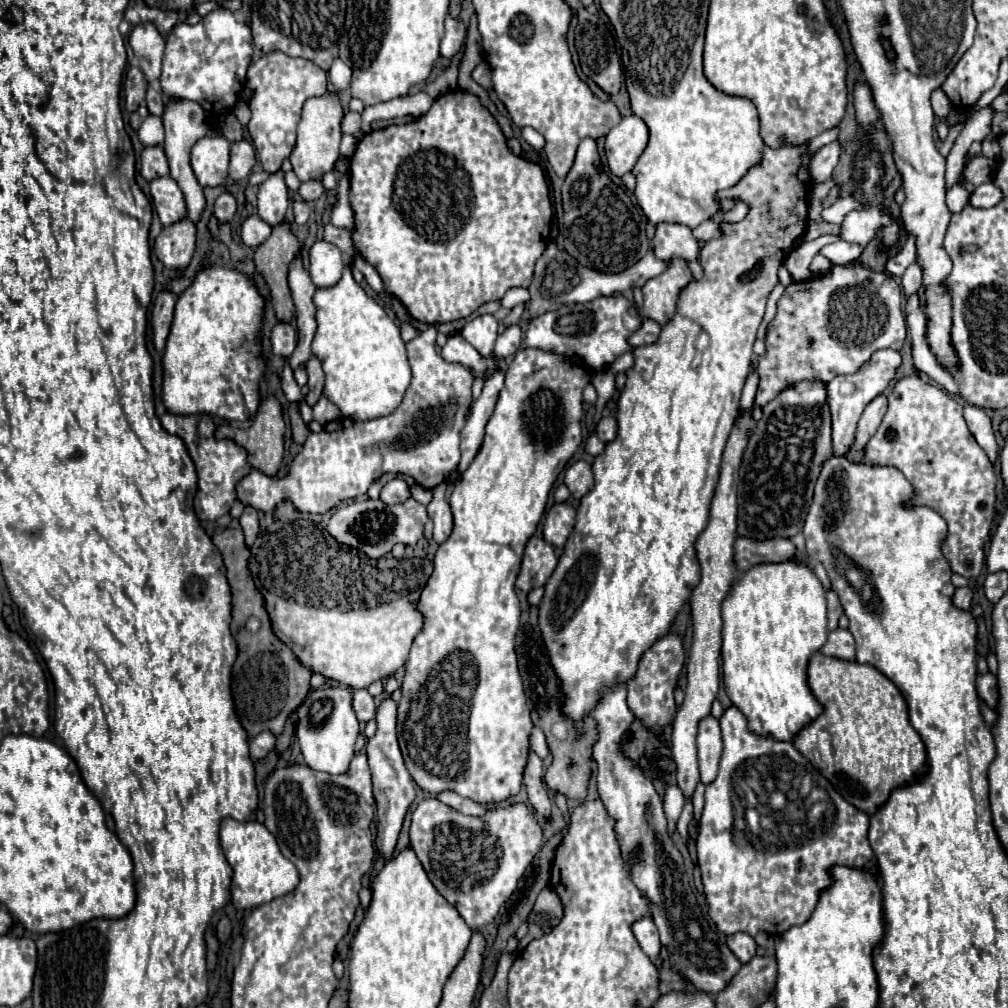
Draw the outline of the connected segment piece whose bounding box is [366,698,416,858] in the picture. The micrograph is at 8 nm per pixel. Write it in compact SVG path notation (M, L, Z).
M386 698L380 702L378 710L376 710L376 734L372 738L368 738L366 742L366 756L368 756L368 764L372 770L372 784L374 784L374 798L376 798L376 806L378 806L378 834L376 834L376 848L380 852L380 856L390 858L392 850L396 846L398 840L398 832L402 828L404 816L410 808L410 804L416 798L416 788L414 782L410 780L410 774L406 770L404 758L400 754L398 748L398 738L396 738L396 702L392 698Z

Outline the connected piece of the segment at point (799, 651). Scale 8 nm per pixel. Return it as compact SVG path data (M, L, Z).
M798 558L786 560L786 562L776 562L776 564L756 564L752 566L748 572L744 572L742 576L736 578L736 582L732 582L726 598L722 600L722 620L724 620L724 628L722 628L722 662L724 662L724 682L726 682L726 692L732 700L734 706L738 706L750 724L750 730L756 734L772 734L776 740L792 740L792 736L804 728L810 720L814 720L820 712L822 706L818 704L818 700L812 696L808 682L806 682L806 666L808 666L808 658L812 656L812 652L820 650L826 642L828 630L826 630L826 592L818 580L818 576L814 574L814 570L810 566L806 566L804 562L798 562Z

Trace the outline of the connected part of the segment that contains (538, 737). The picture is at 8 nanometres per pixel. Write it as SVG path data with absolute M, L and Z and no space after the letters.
M534 727L531 731L529 741L530 750L534 750L541 759L545 759L548 756L549 748L542 730Z

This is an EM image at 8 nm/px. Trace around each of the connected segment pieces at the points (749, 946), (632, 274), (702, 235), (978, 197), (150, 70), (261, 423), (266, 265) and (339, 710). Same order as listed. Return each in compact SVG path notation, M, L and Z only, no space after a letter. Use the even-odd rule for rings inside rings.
M744 932L728 936L728 948L734 952L734 956L742 964L746 964L748 960L752 960L756 956L756 942L750 934L744 934Z
M550 242L544 250L544 254L538 258L536 262L536 270L534 270L534 280L530 284L530 302L528 302L528 312L532 318L550 312L550 310L558 310L560 306L566 304L586 304L592 302L600 296L612 296L612 294L622 294L630 288L640 288L646 284L646 280L658 276L660 272L664 272L666 262L656 260L652 252L648 252L642 260L638 260L632 268L626 268L624 272L618 274L610 274L610 272L596 272L592 268L584 268L578 260L574 260L572 256L568 256L566 250L560 250L554 242Z
M706 220L706 222L702 222L698 228L694 228L694 230L692 230L692 234L694 234L694 238L696 238L696 240L706 242L706 240L710 240L710 238L714 238L714 236L718 236L718 234L720 234L720 230L718 230L718 222Z
M986 182L986 184L980 184L980 186L974 188L974 192L970 196L970 206L990 208L990 206L998 204L1000 198L1002 198L1002 192L992 182Z
M136 24L132 28L128 44L134 50L134 56L140 60L140 68L148 82L156 80L162 70L162 56L164 56L164 38L156 32L154 24Z
M268 396L260 406L260 412L258 412L254 424L248 430L234 430L232 432L232 426L220 426L218 432L216 432L216 438L218 440L224 440L224 438L234 440L238 446L242 446L248 452L248 464L252 468L258 468L264 474L276 476L278 468L282 464L282 456L284 456L284 430L286 430L286 426L284 426L284 420L282 420L280 402L272 396Z
M284 220L280 228L274 228L270 238L262 242L254 252L254 262L258 272L264 276L270 288L272 306L278 320L290 322L294 318L296 306L288 286L288 268L300 252L300 242L290 230L290 222Z
M344 686L312 690L304 704L296 710L298 728L296 736L306 764L312 770L322 770L328 774L344 774L354 756L354 742L360 734L356 714L352 710L352 690Z

